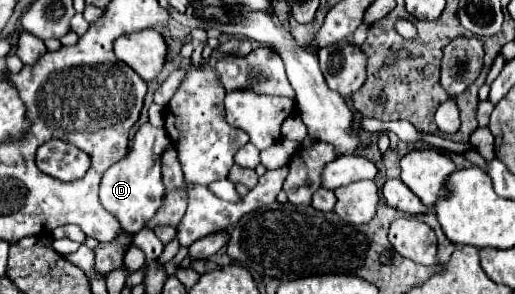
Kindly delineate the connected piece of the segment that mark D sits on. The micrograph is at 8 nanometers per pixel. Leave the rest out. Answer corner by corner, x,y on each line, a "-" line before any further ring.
149,122
141,124
133,138
133,148
125,160
113,164
105,176
101,178
101,204
121,222
121,228
129,234
137,234
149,218
161,206
161,198
165,194
165,186
161,180
161,166
159,156
169,144
169,136
165,136
163,128
155,128

